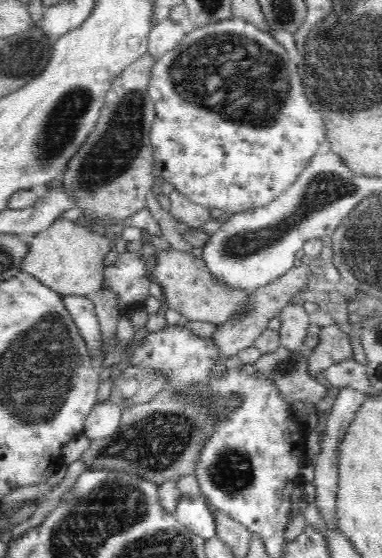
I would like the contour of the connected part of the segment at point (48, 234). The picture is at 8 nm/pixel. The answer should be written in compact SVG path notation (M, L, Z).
M55 220L46 230L35 233L29 253L20 264L20 271L34 275L60 296L92 296L102 284L104 258L112 244L102 232L92 232L72 220Z

